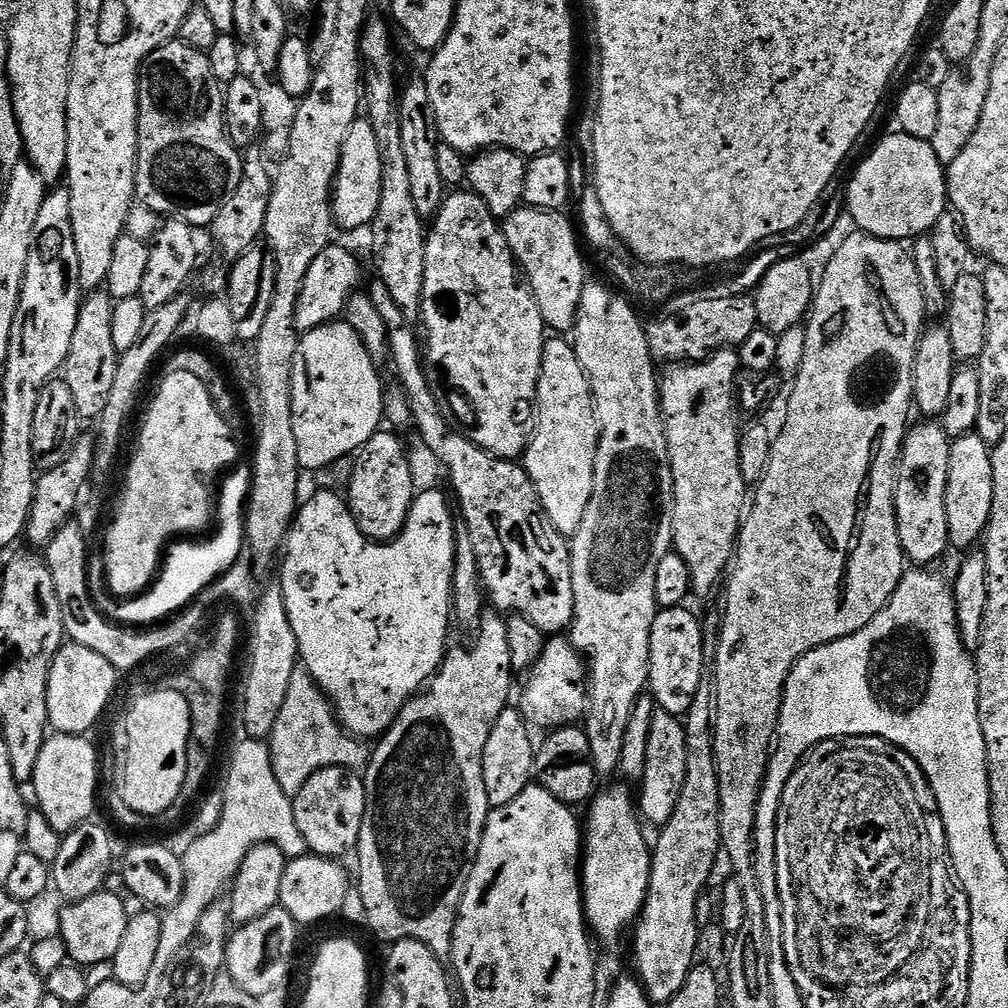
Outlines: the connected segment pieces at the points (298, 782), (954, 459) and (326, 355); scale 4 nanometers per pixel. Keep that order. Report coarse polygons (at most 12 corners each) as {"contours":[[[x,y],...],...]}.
{"contours":[[[302,666],[270,737],[278,786],[295,798],[323,768],[368,767]],[[975,433],[955,439],[949,545],[973,547],[993,510],[993,464]],[[347,322],[301,335],[301,469],[359,453],[386,387]]]}

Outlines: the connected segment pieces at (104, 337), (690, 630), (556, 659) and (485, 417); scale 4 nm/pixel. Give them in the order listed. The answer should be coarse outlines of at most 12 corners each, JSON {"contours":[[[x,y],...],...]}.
{"contours":[[[83,301],[62,379],[85,421],[103,414],[121,353],[114,301]],[[660,608],[648,682],[658,708],[688,715],[706,679],[705,625]],[[552,638],[527,673],[518,711],[563,728],[585,715],[590,672],[571,639]],[[471,190],[424,241],[426,360],[528,451],[546,325]]]}

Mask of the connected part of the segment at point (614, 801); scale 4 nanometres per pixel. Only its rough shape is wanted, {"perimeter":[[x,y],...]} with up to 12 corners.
{"perimeter":[[620,784],[587,809],[584,914],[616,940],[644,909],[650,840]]}

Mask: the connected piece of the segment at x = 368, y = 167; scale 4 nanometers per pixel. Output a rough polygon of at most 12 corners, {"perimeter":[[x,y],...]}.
{"perimeter":[[372,121],[346,134],[332,193],[335,223],[367,229],[384,162]]}

